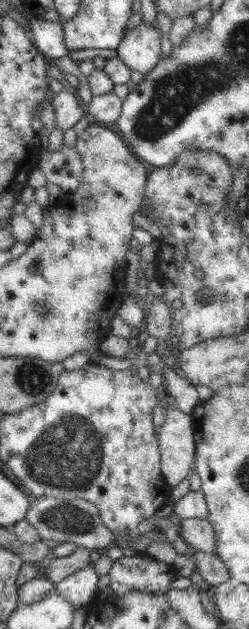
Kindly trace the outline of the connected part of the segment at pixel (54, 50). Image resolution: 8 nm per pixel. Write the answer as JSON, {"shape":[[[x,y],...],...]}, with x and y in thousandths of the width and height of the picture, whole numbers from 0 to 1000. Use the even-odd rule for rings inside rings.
{"shape":[[[137,27],[116,32],[116,38],[137,70],[165,84],[213,94],[277,84],[257,70],[257,51],[241,35]]]}

